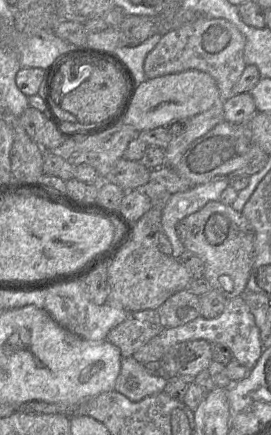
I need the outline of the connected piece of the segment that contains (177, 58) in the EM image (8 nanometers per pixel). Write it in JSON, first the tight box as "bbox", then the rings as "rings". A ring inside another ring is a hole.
{"bbox":[144,17,246,102],"rings":[[[198,17],[162,35],[159,43],[145,58],[144,73],[146,79],[187,70],[208,73],[215,80],[223,102],[233,96],[233,87],[246,67],[244,47],[244,35],[229,21],[220,18]]]}

